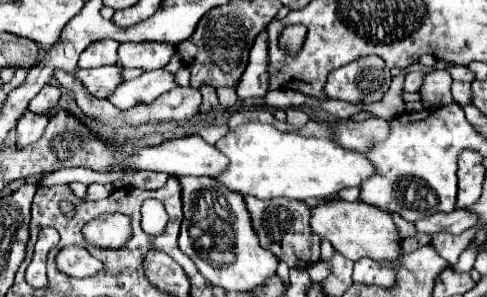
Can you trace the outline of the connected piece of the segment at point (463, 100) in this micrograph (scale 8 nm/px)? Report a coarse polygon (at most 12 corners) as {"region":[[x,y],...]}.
{"region":[[453,82],[453,96],[459,104],[471,104],[471,84]]}

